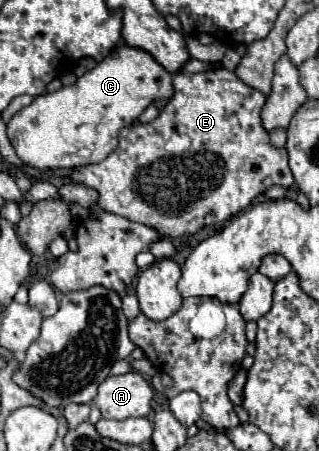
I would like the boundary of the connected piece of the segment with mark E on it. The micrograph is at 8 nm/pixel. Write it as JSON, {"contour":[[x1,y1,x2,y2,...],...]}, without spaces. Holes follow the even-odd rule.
{"contour":[[218,68,218,70,208,70,208,72,198,72,198,74,184,74,184,72,178,72,178,74,174,74,174,80,172,80,172,86,174,86,174,94,172,94,172,98,170,98,170,100,168,100,168,104,166,104,166,108,164,108,164,110,162,110,162,112,160,112,160,114,158,114,158,118,154,118,154,120,152,120,152,122,148,122,148,124,130,124,130,126,126,126,126,128,122,128,122,130,120,130,120,134,118,134,118,148,116,148,116,150,114,150,114,152,110,152,110,156,108,156,108,158,106,158,106,160,102,160,102,162,98,162,98,164,88,164,88,166,80,166,80,168,74,168,74,170,70,170,70,176,68,176,68,178,70,178,70,180,72,180,72,182,76,182,76,184,84,184,84,186,88,186,88,188,94,188,94,190,96,190,96,192,98,192,98,204,96,204,96,208,100,208,100,210,104,210,104,212,110,212,110,214,116,214,116,216,122,216,122,218,128,218,128,220,132,220,132,222,138,222,138,224,144,224,144,226,150,226,150,228,154,228,154,230,156,230,156,232,158,232,158,234,162,234,162,236,168,236,168,238,180,238,180,236,186,236,186,234,196,234,196,232,198,232,198,230,202,230,202,228,204,228,204,226,206,226,206,224,222,224,222,222,224,222,224,220,228,220,228,218,232,218,232,216,236,216,236,214,238,214,238,212,240,212,240,210,244,210,244,208,248,208,248,206,250,206,250,204,252,204,252,200,256,200,256,196,260,196,260,194,264,194,264,192,266,192,266,190,268,190,268,188,270,188,270,186,274,186,274,184,280,184,280,186,292,186,292,184,294,184,294,176,292,176,292,170,290,170,290,166,288,166,288,152,286,152,286,148,276,148,276,146,272,146,272,144,270,144,270,132,268,132,268,130,266,130,266,128,264,128,264,126,262,126,262,116,260,116,260,112,262,112,262,108,264,108,264,104,266,104,266,96,264,96,264,94,260,94,260,92,258,92,258,90,252,90,252,88,250,88,250,86,246,86,246,84,244,84,244,82,242,82,242,80,240,80,240,78,238,78,238,76,236,76,236,74,234,74,234,72,232,72,232,70,226,70,226,68],[172,138,174,138,174,140,178,140,178,146,174,146,174,150,170,150,170,148,172,148,172,146,168,146,168,144,172,144,172,142,170,142,170,140,172,140]]}

